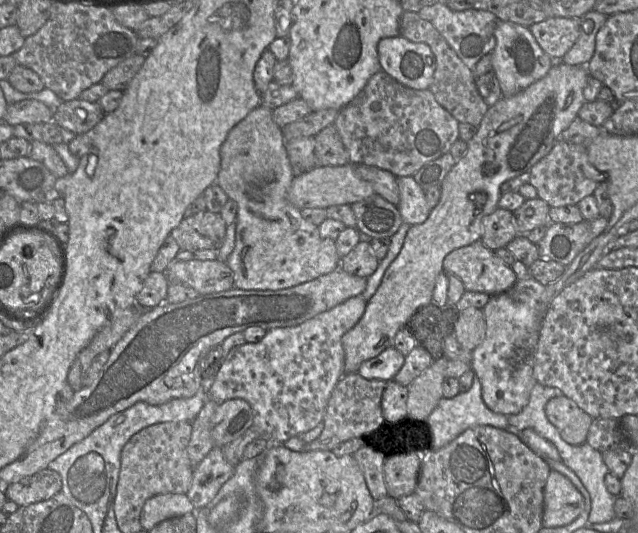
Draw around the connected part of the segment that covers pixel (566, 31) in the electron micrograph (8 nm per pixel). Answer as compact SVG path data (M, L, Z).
M549 17L528 28L554 61L561 61L579 37L579 20L575 18Z

